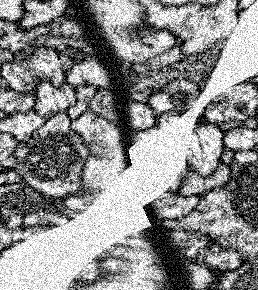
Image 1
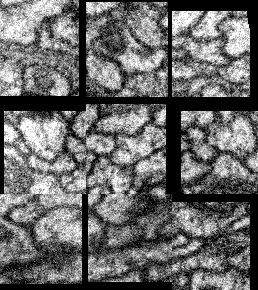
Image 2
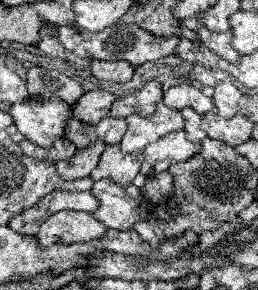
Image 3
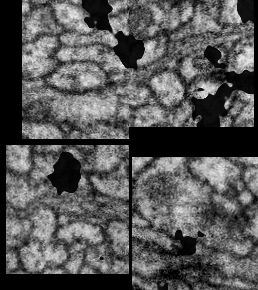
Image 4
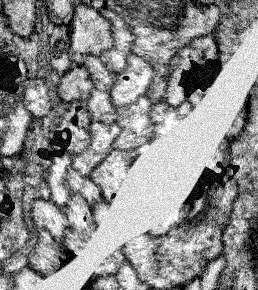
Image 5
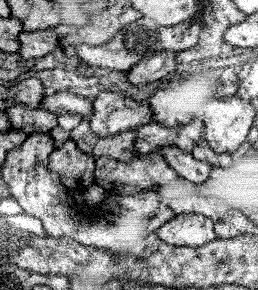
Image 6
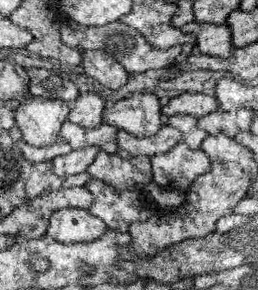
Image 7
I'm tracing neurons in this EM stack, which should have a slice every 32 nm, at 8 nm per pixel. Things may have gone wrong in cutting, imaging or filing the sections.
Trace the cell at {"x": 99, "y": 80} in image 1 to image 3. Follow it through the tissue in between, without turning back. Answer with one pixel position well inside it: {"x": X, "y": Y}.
{"x": 190, "y": 96}

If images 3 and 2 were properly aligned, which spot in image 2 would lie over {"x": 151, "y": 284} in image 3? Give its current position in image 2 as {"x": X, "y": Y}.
{"x": 148, "y": 271}

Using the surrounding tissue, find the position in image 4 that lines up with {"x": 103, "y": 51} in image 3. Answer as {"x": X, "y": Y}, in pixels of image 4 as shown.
{"x": 151, "y": 25}

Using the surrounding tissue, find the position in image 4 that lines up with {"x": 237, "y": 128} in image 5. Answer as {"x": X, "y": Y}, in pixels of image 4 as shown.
{"x": 56, "y": 83}

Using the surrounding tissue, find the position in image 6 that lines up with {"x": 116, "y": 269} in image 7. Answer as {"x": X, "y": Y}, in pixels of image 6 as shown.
{"x": 149, "y": 273}

